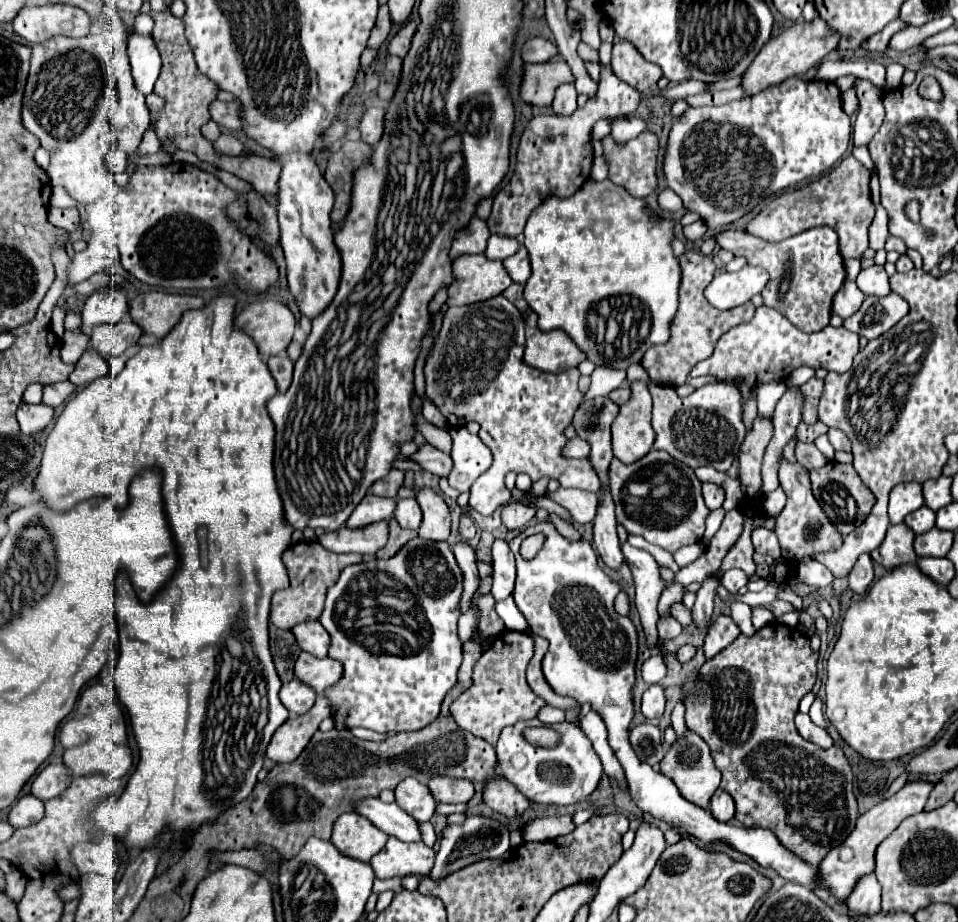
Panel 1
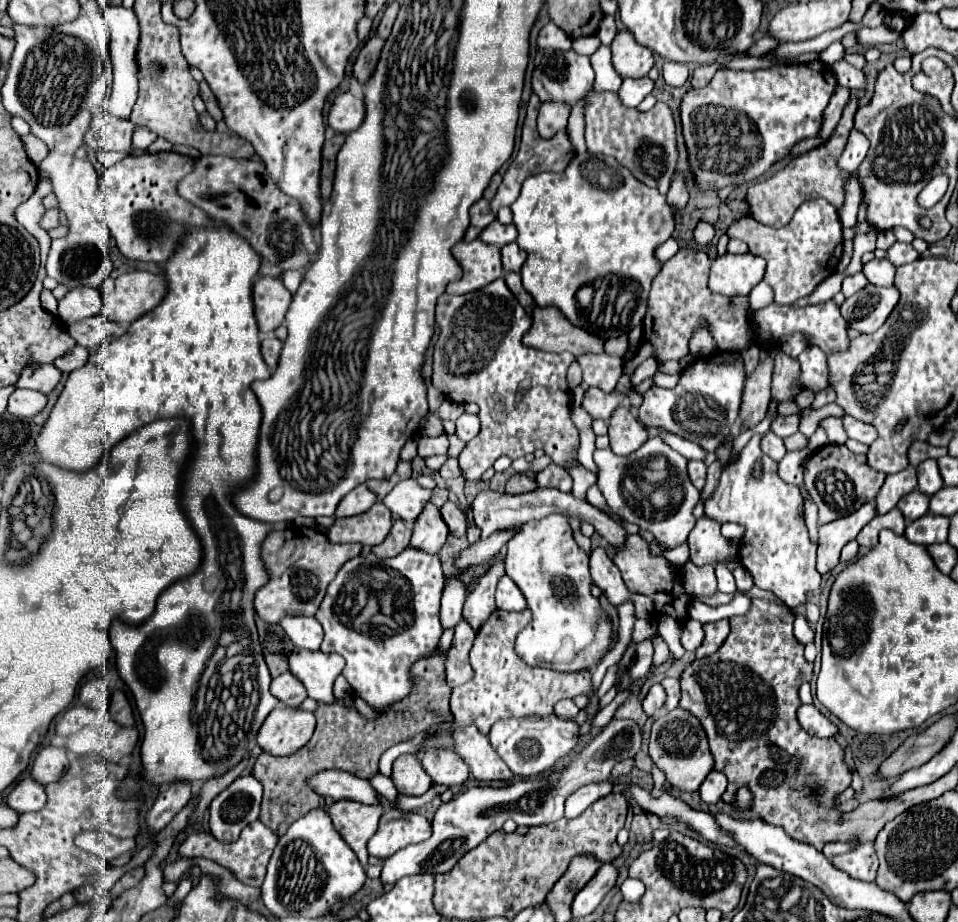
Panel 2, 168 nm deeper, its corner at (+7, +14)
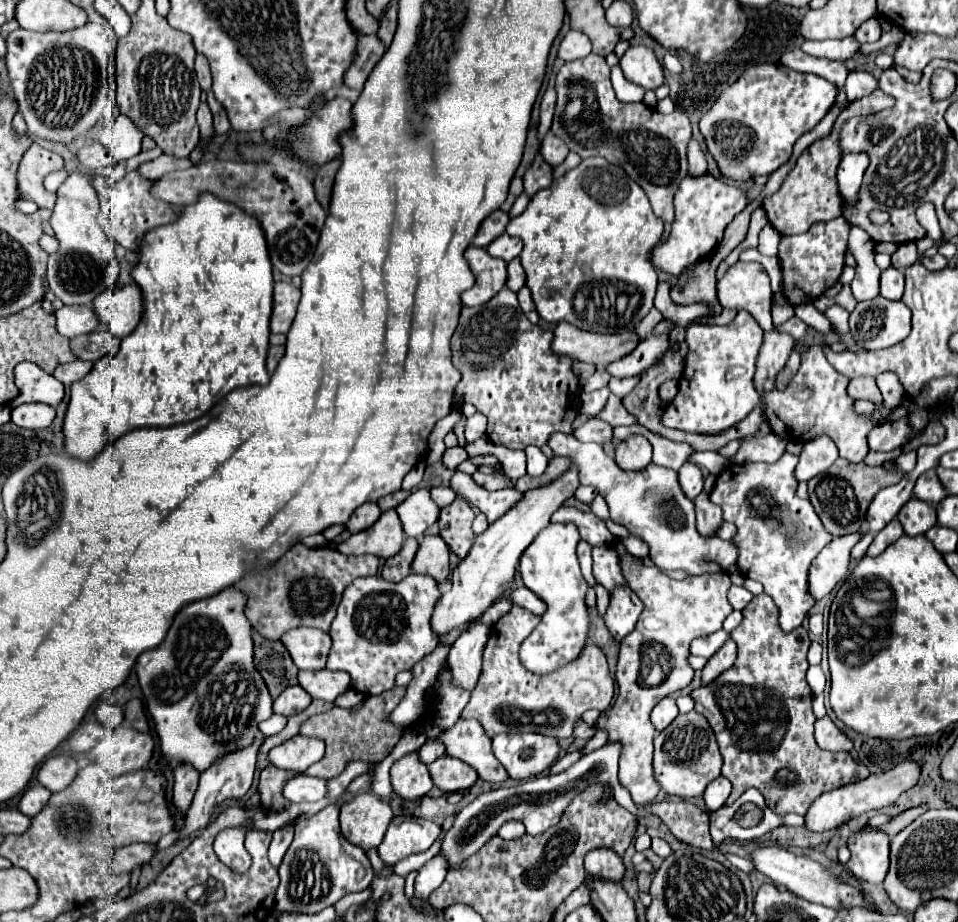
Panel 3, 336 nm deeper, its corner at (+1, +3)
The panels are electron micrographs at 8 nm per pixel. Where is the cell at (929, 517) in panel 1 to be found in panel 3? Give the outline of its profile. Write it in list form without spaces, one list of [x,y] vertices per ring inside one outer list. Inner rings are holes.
[[[917,497],[909,499],[903,505],[903,509],[899,511],[897,519],[901,521],[901,525],[903,525],[907,535],[923,535],[937,523],[935,507],[925,503],[925,501],[921,501],[921,499],[917,499]]]

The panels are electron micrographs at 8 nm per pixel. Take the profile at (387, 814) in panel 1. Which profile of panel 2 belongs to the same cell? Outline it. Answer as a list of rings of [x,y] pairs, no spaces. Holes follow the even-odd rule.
[[[341,770],[317,772],[307,780],[307,784],[311,786],[311,790],[331,800],[355,800],[363,804],[379,804],[373,786],[367,780],[357,778],[349,772]]]

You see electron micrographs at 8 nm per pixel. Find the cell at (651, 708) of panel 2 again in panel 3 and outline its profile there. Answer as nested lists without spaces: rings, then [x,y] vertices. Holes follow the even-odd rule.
[[[673,697],[661,699],[659,705],[655,705],[655,709],[651,711],[651,723],[657,731],[663,731],[675,717],[677,717],[677,705]]]

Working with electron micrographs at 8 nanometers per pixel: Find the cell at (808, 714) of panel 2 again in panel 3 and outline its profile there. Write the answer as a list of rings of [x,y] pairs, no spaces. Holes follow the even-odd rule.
[[[829,717],[815,721],[815,741],[825,751],[851,751],[853,743],[845,733],[841,733]]]

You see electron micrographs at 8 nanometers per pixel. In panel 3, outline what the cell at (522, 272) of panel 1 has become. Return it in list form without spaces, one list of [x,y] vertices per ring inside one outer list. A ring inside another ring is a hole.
[[[515,257],[509,265],[507,265],[507,269],[509,269],[509,277],[507,277],[507,287],[511,289],[511,291],[519,291],[523,285],[525,285],[525,271],[523,271],[523,265],[521,265],[521,259],[519,257]]]

